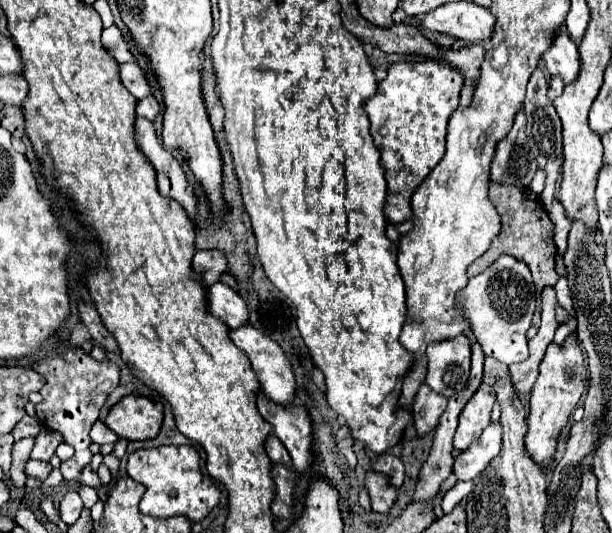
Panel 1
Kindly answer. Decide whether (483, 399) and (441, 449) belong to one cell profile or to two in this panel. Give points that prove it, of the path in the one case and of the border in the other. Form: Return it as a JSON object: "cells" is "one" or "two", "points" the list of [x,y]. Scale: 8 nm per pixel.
{"cells":"two","points":[[455,449],[453,447],[453,437],[459,424],[460,412],[468,403],[468,400],[476,393],[482,382]]}

